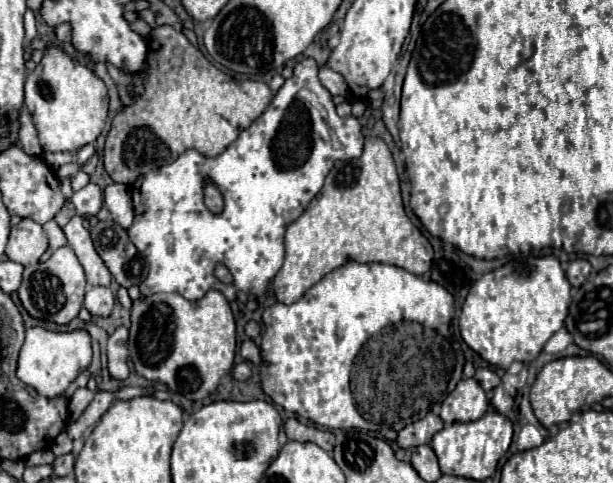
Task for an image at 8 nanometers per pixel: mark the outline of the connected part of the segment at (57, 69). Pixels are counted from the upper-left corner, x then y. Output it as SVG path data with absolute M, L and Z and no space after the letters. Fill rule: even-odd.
M48 46L42 62L26 76L24 104L34 118L46 152L74 152L94 142L102 132L108 116L108 90L92 68L76 62L62 48Z

